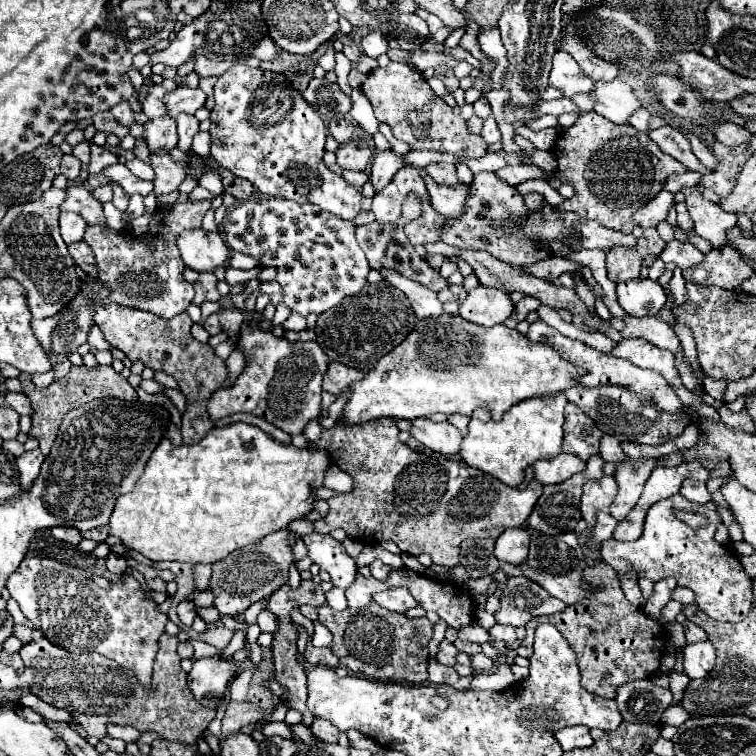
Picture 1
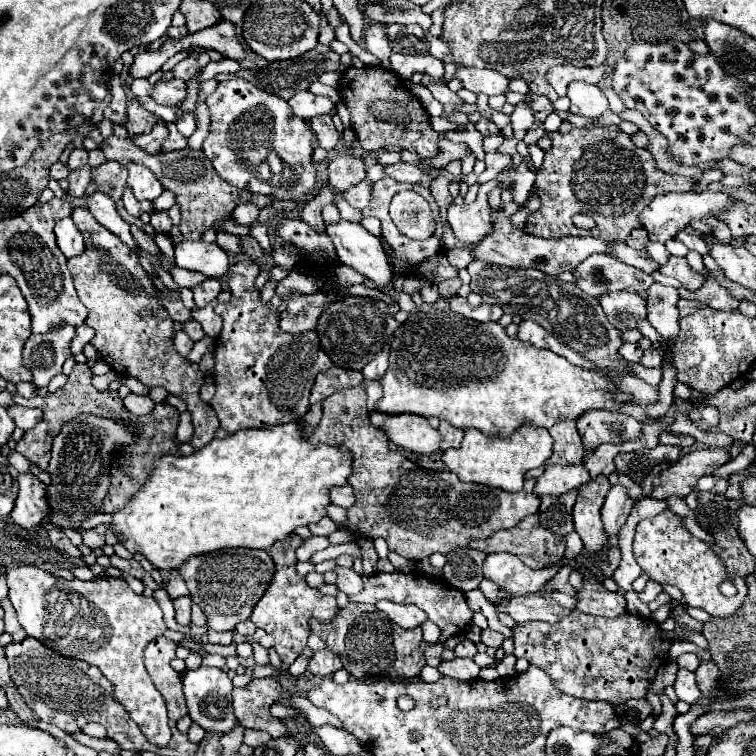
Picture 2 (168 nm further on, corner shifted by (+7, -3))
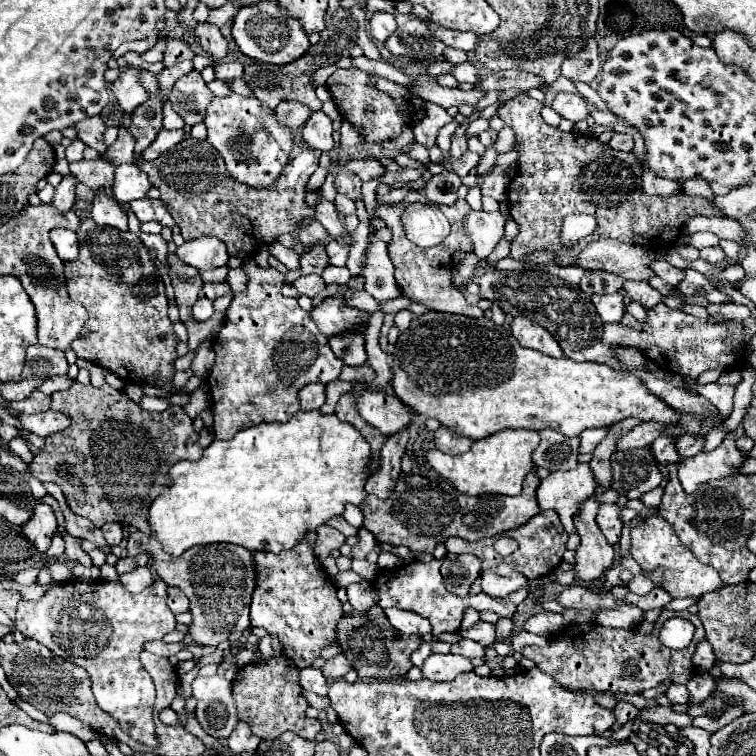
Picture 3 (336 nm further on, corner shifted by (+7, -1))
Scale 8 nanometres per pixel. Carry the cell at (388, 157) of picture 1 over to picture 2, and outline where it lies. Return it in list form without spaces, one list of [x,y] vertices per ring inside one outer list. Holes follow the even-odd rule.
[[[364,180],[364,182],[356,184],[356,188],[348,188],[348,192],[344,192],[342,196],[346,198],[346,202],[348,202],[352,208],[362,210],[364,206],[370,204],[370,190],[372,190],[372,184]]]

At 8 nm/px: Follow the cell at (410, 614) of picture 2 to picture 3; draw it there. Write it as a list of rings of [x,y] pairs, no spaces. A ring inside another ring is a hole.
[[[388,608],[384,610],[386,618],[390,620],[390,624],[400,630],[402,634],[428,634],[432,630],[428,618],[416,614],[416,612],[406,612],[400,608]]]

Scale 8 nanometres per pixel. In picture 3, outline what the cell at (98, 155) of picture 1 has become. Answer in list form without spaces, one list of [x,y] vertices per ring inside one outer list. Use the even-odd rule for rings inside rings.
[[[72,174],[64,176],[64,180],[56,186],[56,196],[54,196],[54,206],[60,210],[60,212],[66,212],[66,210],[72,210],[74,206],[74,190],[76,190],[76,178]]]

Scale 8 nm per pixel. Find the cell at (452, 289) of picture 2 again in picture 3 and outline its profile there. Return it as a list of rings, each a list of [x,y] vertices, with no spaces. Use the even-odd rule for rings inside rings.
[[[471,251],[467,254],[467,257],[460,263],[460,266],[453,268],[453,283],[455,287],[459,287],[464,279],[470,277],[478,264],[478,258],[474,256],[474,252]]]

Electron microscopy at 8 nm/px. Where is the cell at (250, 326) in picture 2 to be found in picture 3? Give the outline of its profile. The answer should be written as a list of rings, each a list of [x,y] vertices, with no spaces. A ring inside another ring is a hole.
[[[254,258],[242,262],[240,266],[248,274],[248,284],[244,292],[234,294],[228,310],[226,322],[218,336],[212,340],[212,350],[216,362],[206,378],[212,396],[212,416],[214,416],[214,436],[218,440],[230,440],[242,428],[258,426],[262,422],[284,422],[290,420],[300,410],[298,392],[312,382],[328,384],[334,380],[332,372],[340,372],[344,362],[334,356],[328,346],[328,338],[320,334],[310,312],[302,310],[296,298],[284,298],[280,288],[284,286],[284,274],[266,266],[258,266]]]

